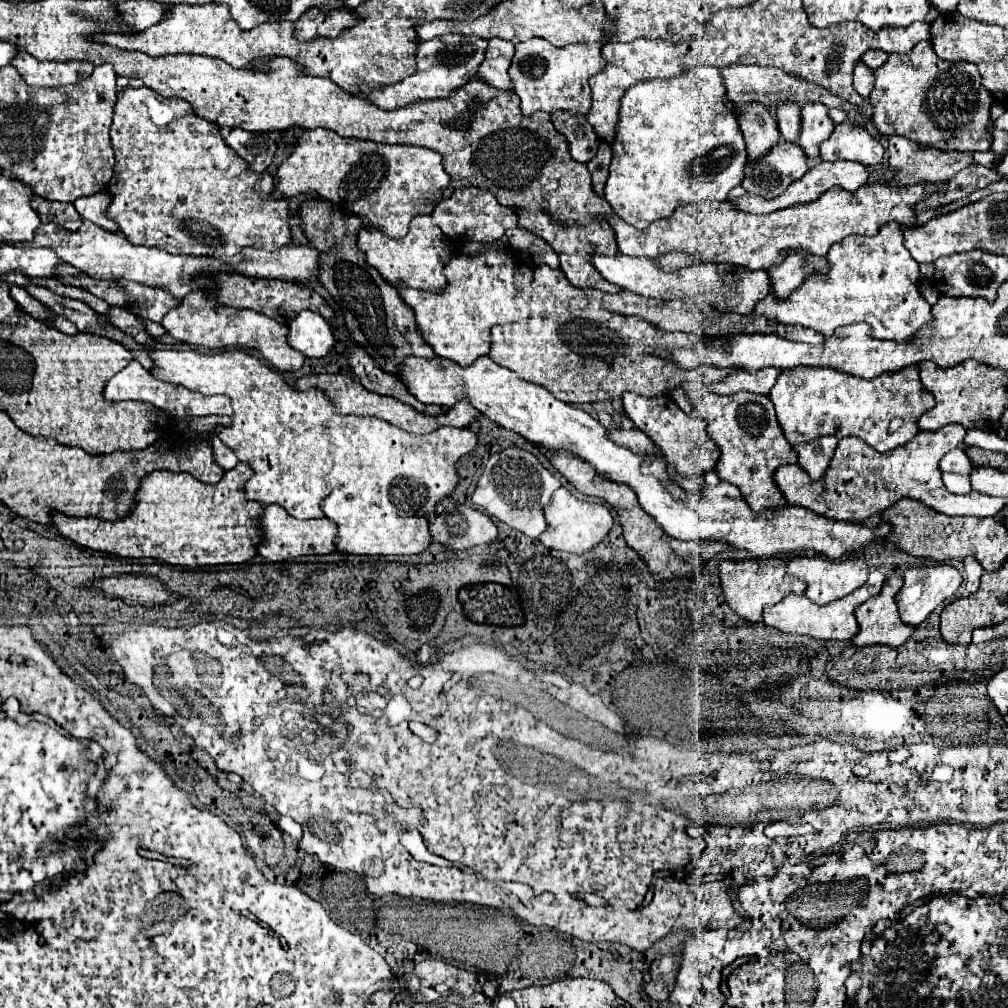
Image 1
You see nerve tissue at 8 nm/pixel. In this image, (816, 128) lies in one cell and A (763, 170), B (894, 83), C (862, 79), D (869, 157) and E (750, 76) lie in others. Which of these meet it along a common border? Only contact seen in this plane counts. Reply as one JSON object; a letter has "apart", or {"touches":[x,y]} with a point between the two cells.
{"A":{"touches":[803,150]},"B":"apart","C":"apart","D":{"touches":[823,141]},"E":{"touches":[817,101]}}

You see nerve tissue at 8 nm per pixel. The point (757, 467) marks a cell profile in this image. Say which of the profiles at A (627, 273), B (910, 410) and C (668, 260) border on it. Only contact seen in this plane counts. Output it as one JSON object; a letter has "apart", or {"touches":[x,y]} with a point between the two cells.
{"A":"apart","B":{"touches":[777,421]},"C":"apart"}

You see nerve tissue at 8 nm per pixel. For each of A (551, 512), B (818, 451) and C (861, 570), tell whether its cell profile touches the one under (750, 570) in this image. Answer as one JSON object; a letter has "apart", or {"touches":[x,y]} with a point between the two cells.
{"A":"apart","B":"apart","C":{"touches":[796,576]}}

